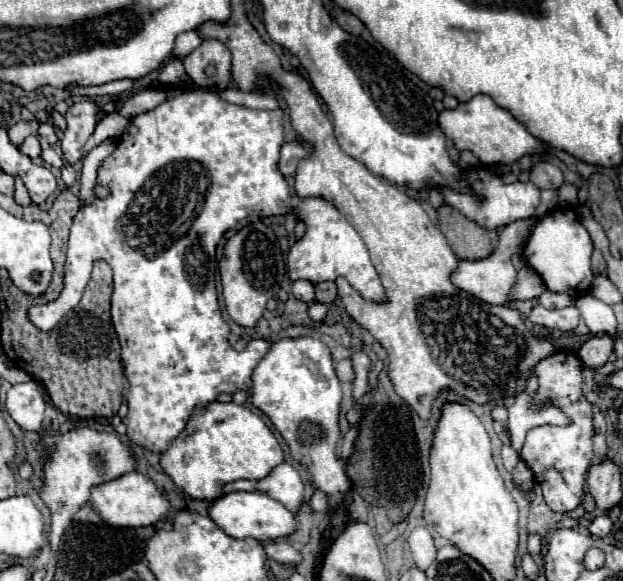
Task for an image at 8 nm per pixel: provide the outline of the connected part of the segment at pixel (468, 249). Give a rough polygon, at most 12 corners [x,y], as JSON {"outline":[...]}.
{"outline":[[449,204],[439,228],[459,260],[493,252],[487,232]]}

